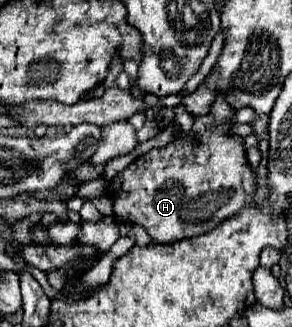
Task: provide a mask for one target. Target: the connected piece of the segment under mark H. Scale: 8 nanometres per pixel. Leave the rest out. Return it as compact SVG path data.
M219 94L207 116L195 116L191 136L183 132L159 150L149 150L111 180L115 216L121 222L139 224L161 244L205 234L223 220L253 204L255 174L251 172L243 138L229 136L227 120L233 114Z

